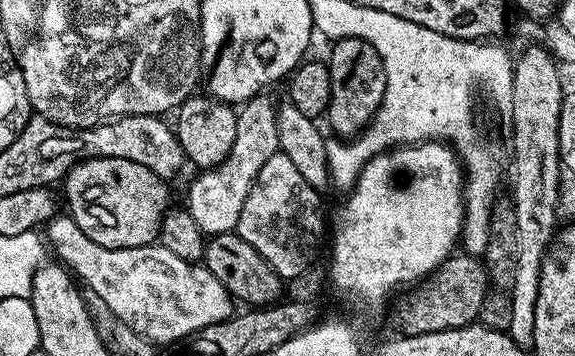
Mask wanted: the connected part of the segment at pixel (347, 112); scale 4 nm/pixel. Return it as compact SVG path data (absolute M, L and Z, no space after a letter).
M340 38L334 43L327 62L331 77L331 95L325 121L331 125L332 135L347 140L359 134L377 112L385 96L385 64L377 56L377 48L360 38Z

